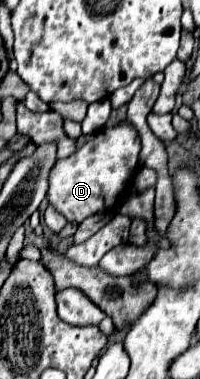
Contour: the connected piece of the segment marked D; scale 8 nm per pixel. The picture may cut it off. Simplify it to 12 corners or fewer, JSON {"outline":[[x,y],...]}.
{"outline":[[131,124],[103,128],[49,172],[69,222],[109,212],[135,178]]}

